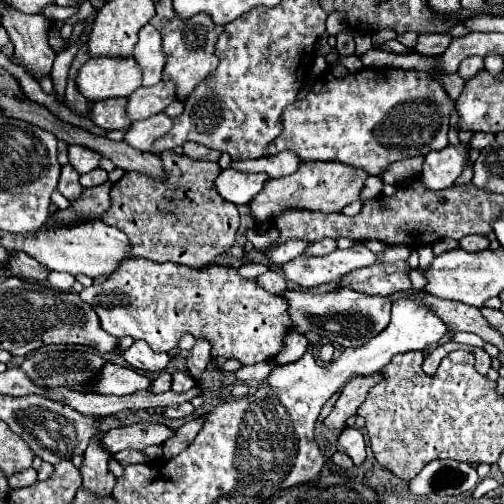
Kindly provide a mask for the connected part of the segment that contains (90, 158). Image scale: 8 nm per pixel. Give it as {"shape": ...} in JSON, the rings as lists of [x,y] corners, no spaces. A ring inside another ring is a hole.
{"shape":[[[81,146],[69,148],[69,164],[81,174],[95,170],[99,162],[101,162],[101,154],[91,148],[81,148]]]}

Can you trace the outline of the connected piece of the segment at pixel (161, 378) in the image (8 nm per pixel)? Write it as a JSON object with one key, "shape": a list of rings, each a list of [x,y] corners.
{"shape":[[[159,372],[149,390],[159,394],[159,392],[167,392],[169,388],[171,388],[171,374],[169,374],[169,372]]]}

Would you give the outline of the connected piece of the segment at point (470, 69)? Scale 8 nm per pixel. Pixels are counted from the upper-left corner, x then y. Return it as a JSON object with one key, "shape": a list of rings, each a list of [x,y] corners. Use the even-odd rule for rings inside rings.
{"shape":[[[469,56],[469,58],[465,58],[465,60],[461,62],[457,74],[459,74],[463,80],[469,80],[473,74],[479,74],[483,68],[485,68],[485,64],[483,64],[483,58],[481,58],[481,56]]]}

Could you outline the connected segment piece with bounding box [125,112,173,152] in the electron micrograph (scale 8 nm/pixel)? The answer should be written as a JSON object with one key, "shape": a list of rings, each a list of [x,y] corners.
{"shape":[[[161,112],[157,116],[151,116],[149,120],[131,124],[125,134],[125,140],[138,150],[150,152],[153,142],[161,138],[163,134],[167,134],[171,128],[173,128],[173,118]]]}

